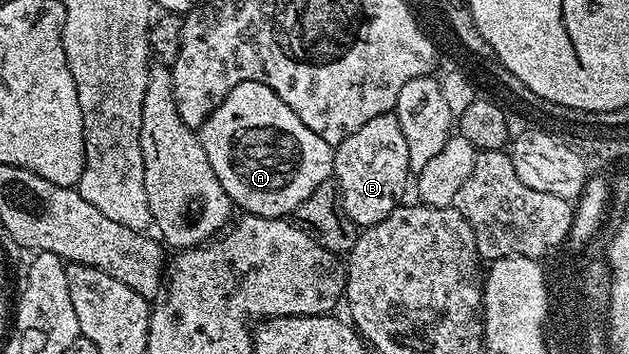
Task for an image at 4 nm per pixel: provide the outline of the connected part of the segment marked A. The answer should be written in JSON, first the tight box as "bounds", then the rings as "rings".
{"bounds":[199,82,335,217],"rings":[[[241,82],[199,129],[209,166],[236,209],[253,216],[290,217],[335,171],[333,146],[313,134],[269,86]]]}

